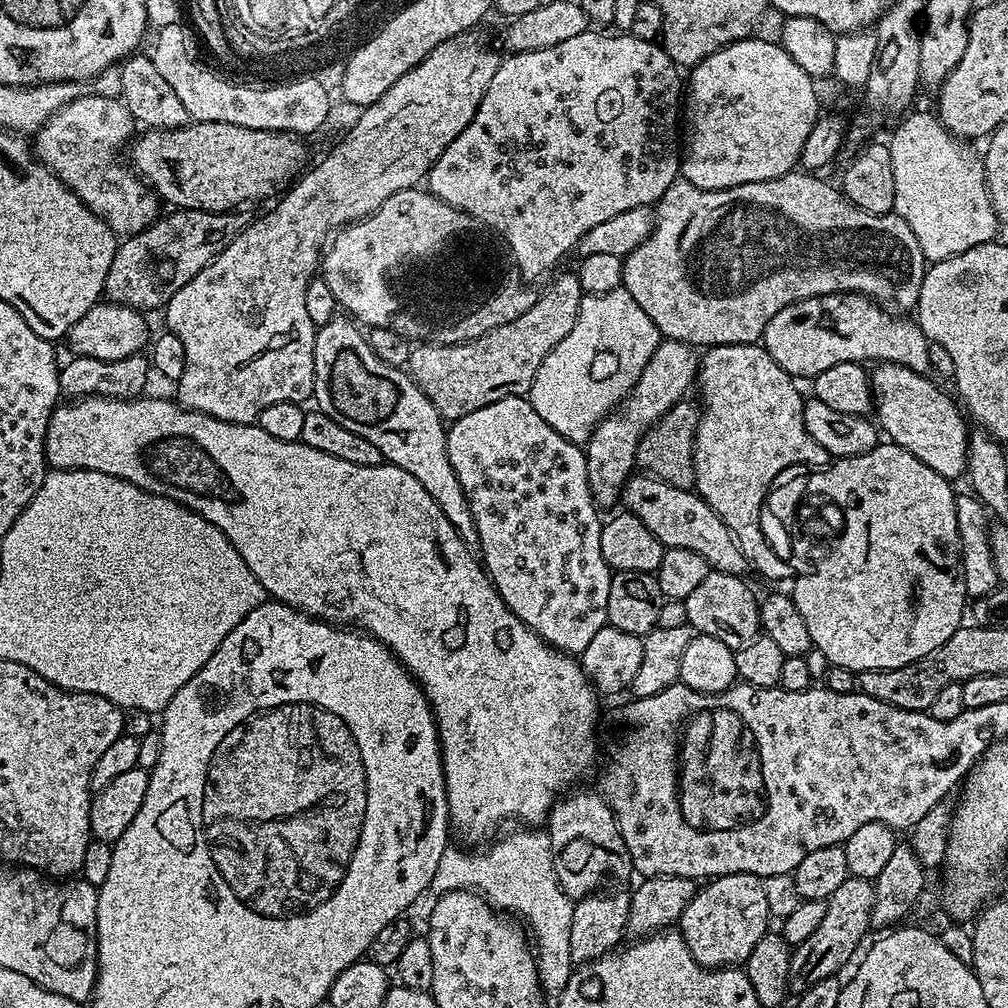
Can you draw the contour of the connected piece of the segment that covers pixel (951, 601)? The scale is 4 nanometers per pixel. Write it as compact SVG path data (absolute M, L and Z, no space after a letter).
M891 442L877 443L876 448L866 454L843 457L842 462L833 463L828 470L832 478L850 480L852 492L840 494L840 504L848 508L848 532L844 532L844 540L840 540L840 548L836 548L836 556L832 556L832 560L824 560L816 576L804 576L804 580L794 580L790 589L791 598L798 606L798 614L802 614L802 619L806 622L806 630L810 630L812 646L822 650L822 654L826 654L829 665L849 668L857 674L870 670L901 668L910 662L918 662L918 658L926 658L926 654L938 650L938 646L942 646L942 642L946 642L946 638L950 638L950 634L954 634L957 628L961 627L963 620L960 619L964 616L964 600L966 601L968 596L962 578L958 522L954 518L956 496L954 491L952 492L953 485L934 470L930 470L930 466L914 458L914 454L902 450L902 446Z

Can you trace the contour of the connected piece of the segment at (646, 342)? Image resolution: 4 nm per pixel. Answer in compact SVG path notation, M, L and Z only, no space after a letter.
M623 286L606 294L585 295L578 322L574 322L574 330L570 330L570 334L566 334L566 338L562 338L562 342L558 342L558 346L554 346L550 354L546 354L542 366L538 366L538 374L534 374L534 382L526 399L532 403L534 410L538 410L538 415L542 422L546 422L546 426L562 434L562 438L566 438L571 444L587 445L597 424L623 404L632 387L638 383L642 370L646 370L661 339L660 332L654 322L650 322L646 310L642 310L642 306L638 306L638 302L630 298Z

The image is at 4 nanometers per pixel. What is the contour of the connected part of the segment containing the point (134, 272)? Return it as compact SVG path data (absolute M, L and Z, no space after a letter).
M182 208L172 210L172 213L161 215L155 224L136 232L132 236L123 237L117 243L114 262L110 262L110 274L106 274L104 296L111 303L125 304L131 308L149 310L163 309L250 222L247 211L233 210L231 212L211 212L201 208Z

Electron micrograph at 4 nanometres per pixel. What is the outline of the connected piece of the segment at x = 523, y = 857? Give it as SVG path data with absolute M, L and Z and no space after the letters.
M524 831L528 832L501 835L483 850L472 850L476 852L448 847L438 862L438 870L434 870L431 891L436 894L479 892L493 908L523 921L534 941L536 967L540 969L543 987L549 997L556 998L570 982L574 967L570 954L570 922L574 902L564 893L554 874L552 843L547 831Z

